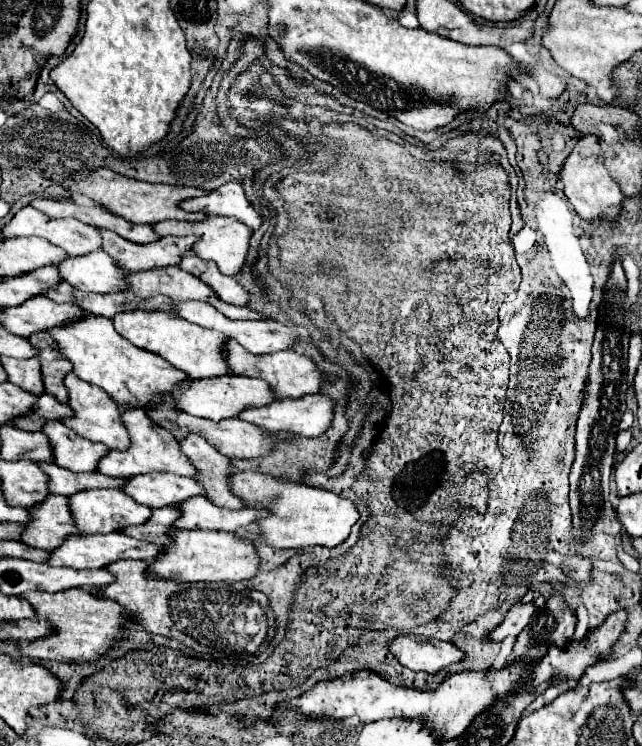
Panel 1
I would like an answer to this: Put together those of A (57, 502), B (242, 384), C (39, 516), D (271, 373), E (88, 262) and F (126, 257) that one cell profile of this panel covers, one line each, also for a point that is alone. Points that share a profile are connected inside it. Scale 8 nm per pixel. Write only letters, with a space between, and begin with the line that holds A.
A C
B
D
E
F

